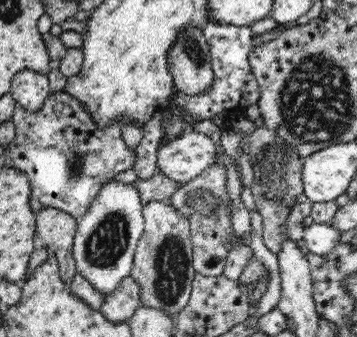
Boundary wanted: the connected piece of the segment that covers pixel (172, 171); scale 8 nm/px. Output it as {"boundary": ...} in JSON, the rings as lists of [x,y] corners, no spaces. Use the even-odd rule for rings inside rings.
{"boundary":[[[186,132],[180,137],[162,140],[157,150],[157,169],[166,177],[174,179],[174,181],[182,185],[189,183],[191,179],[211,167],[215,163],[217,155],[216,145],[207,135],[204,135],[204,133]]]}

